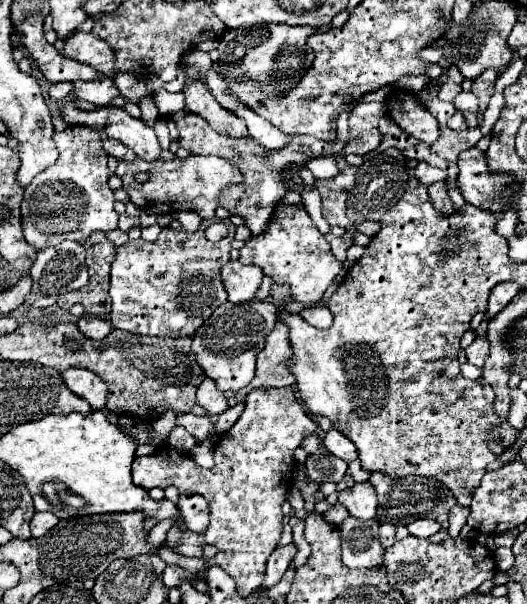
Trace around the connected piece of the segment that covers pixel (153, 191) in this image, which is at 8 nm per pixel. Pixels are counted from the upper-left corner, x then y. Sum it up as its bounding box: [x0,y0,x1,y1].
[116,156,242,218]

